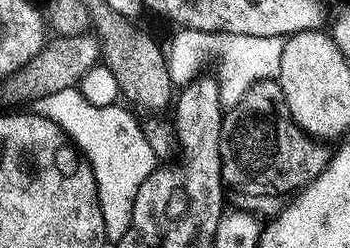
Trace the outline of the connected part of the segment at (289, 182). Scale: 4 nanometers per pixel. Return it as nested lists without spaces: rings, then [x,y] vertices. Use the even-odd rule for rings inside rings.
[[[258,81],[242,97],[236,108],[221,121],[221,182],[226,188],[234,187],[245,195],[273,195],[276,191],[296,193],[306,187],[328,165],[331,151],[324,142],[318,141],[308,132],[298,127],[288,110],[278,102],[282,98],[280,86],[276,82]]]

